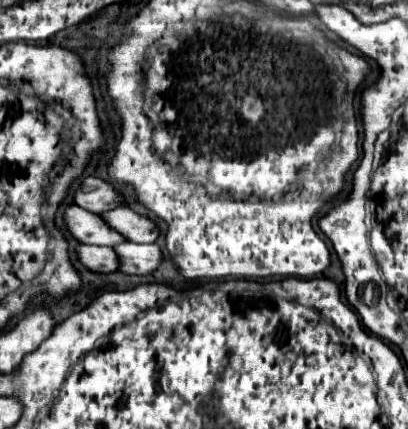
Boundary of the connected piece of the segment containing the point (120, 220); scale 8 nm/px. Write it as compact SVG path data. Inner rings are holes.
M128 207L112 209L102 217L108 221L108 225L112 225L112 229L116 229L128 241L134 241L134 243L154 243L160 235L160 229L152 219L138 215Z

